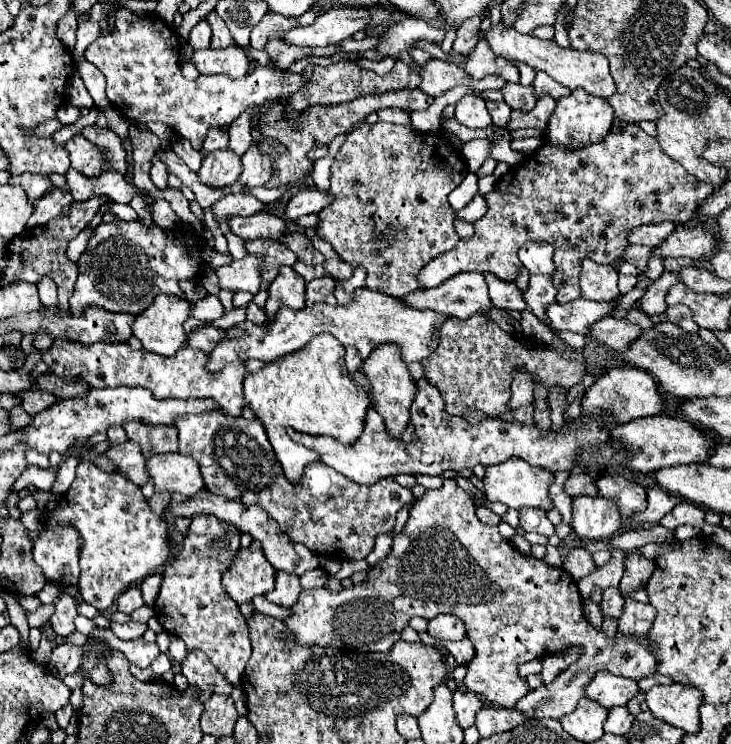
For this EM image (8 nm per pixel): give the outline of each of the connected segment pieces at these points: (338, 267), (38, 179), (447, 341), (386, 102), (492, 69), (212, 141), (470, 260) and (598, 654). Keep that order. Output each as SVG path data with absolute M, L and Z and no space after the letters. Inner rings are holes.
M307 227L307 229L305 229L305 235L307 235L309 241L313 243L313 247L325 257L323 267L325 267L325 271L327 271L335 281L341 281L341 279L351 277L353 265L345 263L345 261L337 255L337 251L315 231L315 227Z
M25 173L25 175L19 175L19 177L11 177L9 185L23 187L33 203L37 203L51 189L51 181L45 175L31 175L31 173Z
M475 313L475 317L469 319L457 319L457 317L449 317L447 321L443 321L441 329L439 329L439 347L433 351L433 355L429 355L427 359L421 361L425 373L423 377L435 385L445 401L445 411L449 415L465 415L469 409L479 409L483 413L487 413L489 417L499 417L501 413L509 411L509 399L511 399L511 381L513 381L513 373L515 371L525 371L531 375L533 383L541 383L547 391L551 391L551 387L559 387L565 393L583 381L585 375L585 357L581 349L573 349L571 357L565 357L563 353L559 353L555 347L551 345L541 345L541 343L531 343L527 341L523 335L513 335L503 331L495 321L491 321L485 315Z
M401 89L395 93L383 93L383 95L367 95L367 97L359 97L355 101L349 103L339 103L339 105L313 105L311 109L303 111L299 117L287 117L285 115L285 103L275 103L271 107L271 111L259 113L259 131L261 131L261 139L257 141L259 151L267 157L273 159L273 175L271 179L265 183L267 189L273 187L303 187L303 189L315 189L315 181L313 181L313 161L307 157L309 151L321 147L323 143L331 143L333 137L337 137L339 133L349 133L359 121L363 121L369 113L383 109L383 107L393 107L393 109L427 109L433 103L433 99L429 95L425 95L419 89ZM269 139L279 141L281 145L285 145L285 153L279 153L271 147Z
M483 38L475 45L471 55L467 55L467 59L463 61L461 67L473 79L483 79L487 75L499 75L509 83L519 83L517 67L503 57L495 57L495 53L491 53L489 45Z
M213 129L213 131L207 133L207 137L205 137L201 153L203 153L203 155L211 155L211 153L215 153L215 151L227 149L227 143L229 143L229 135L223 133L221 129Z
M639 121L637 125L631 123L631 125L627 125L619 135L609 133L609 135L603 139L603 143L587 145L587 147L573 149L573 151L563 149L563 147L553 147L553 145L545 143L539 151L527 155L525 161L523 161L517 169L511 167L509 173L497 183L497 187L501 187L501 189L495 189L495 191L491 191L491 193L485 195L487 201L489 201L489 211L487 211L481 219L477 219L477 221L473 223L473 229L475 229L473 237L461 239L459 245L455 245L455 249L451 249L451 251L447 251L447 253L441 253L441 255L435 257L431 263L427 263L427 265L419 271L419 275L417 275L417 281L421 283L421 287L423 287L423 289L427 289L427 287L437 287L437 285L441 285L443 281L447 281L447 279L451 279L451 277L455 277L457 273L463 273L463 271L481 271L481 273L491 271L493 275L497 275L497 277L503 279L503 281L515 281L517 271L519 271L519 267L521 267L521 261L519 261L519 257L517 257L519 247L521 247L525 241L547 241L547 243L555 245L553 261L555 261L556 268L555 287L557 287L557 301L559 301L559 303L569 303L569 301L575 301L575 299L581 297L581 289L579 289L581 259L591 259L591 261L595 261L595 263L599 263L599 265L613 265L613 263L617 263L619 257L623 257L623 251L625 251L625 247L627 247L627 229L639 227L639 225L647 225L647 223L661 223L661 221L685 223L685 221L693 219L693 217L695 217L695 209L699 207L699 203L701 203L705 197L709 197L709 195L713 193L713 187L711 187L709 183L703 183L703 181L699 181L699 179L691 177L679 163L675 163L671 157L667 157L667 155L659 149L659 143L655 141L655 137L651 137L651 135L655 135L655 123L653 123L653 121Z
M447 479L441 489L427 489L425 495L413 503L403 535L395 537L389 557L379 561L369 571L363 583L357 583L339 593L329 593L327 589L303 591L289 611L291 615L283 619L291 635L287 637L287 641L301 647L361 645L361 651L389 651L393 643L399 641L399 635L407 627L411 617L423 617L429 621L439 613L457 615L459 619L463 619L467 627L467 637L475 647L475 659L467 665L463 685L469 691L479 693L489 703L497 703L505 709L511 709L517 703L513 709L527 719L561 719L571 713L581 699L587 681L591 681L591 677L601 669L635 681L657 673L657 657L651 649L649 637L623 635L619 631L615 637L609 637L603 629L593 627L585 619L581 595L577 593L577 583L571 579L571 575L565 569L551 567L541 559L527 557L509 547L509 541L499 535L497 527L483 525L477 519L473 499L453 479ZM571 647L579 647L585 653L585 659L577 659L573 665L559 673L555 681L541 685L535 691L529 691L527 681L517 675L517 665L525 661L545 659Z

